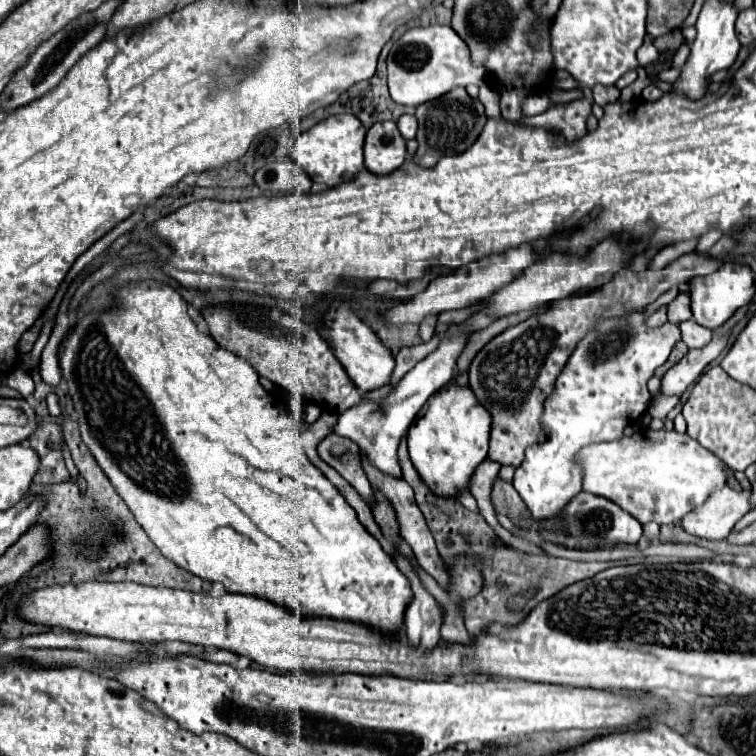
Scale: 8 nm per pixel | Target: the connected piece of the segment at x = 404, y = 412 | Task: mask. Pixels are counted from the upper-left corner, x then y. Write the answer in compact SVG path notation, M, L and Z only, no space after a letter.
M462 332L458 336L446 336L438 344L438 348L434 352L430 352L422 362L418 362L378 406L374 402L360 402L358 406L354 406L338 416L336 424L332 426L332 432L354 440L362 450L366 450L368 458L372 460L372 464L378 470L382 470L394 478L402 478L402 470L400 470L398 456L396 456L398 442L406 434L408 426L414 422L414 418L420 412L420 408L424 406L424 402L436 390L440 390L442 386L446 386L452 380L456 360L458 360L462 348L466 346L468 336L470 336L470 332Z

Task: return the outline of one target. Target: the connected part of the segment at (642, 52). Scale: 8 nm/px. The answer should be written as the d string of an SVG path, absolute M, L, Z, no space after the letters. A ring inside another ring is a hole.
M646 35L644 44L642 44L642 48L638 48L636 56L638 56L638 62L640 62L640 66L648 66L650 62L654 62L654 60L658 58L658 50L654 48L653 39L650 35ZM650 50L652 50L652 52L656 52L656 54L650 54Z

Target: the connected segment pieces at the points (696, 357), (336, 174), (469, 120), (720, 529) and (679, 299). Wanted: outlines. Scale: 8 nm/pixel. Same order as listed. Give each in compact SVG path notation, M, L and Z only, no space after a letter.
M726 330L724 334L714 332L708 346L698 348L698 350L688 350L688 354L674 368L670 368L668 374L662 378L660 394L682 396L682 392L698 380L698 376L704 372L704 368L722 354L722 350L728 344L728 338L730 338L730 330Z
M352 114L330 116L318 122L316 126L312 126L310 130L302 132L294 142L290 156L294 162L298 162L298 166L302 166L302 170L306 170L312 182L338 186L354 178L354 174L358 174L360 170L364 170L364 158L362 158L364 136L366 136L366 128L356 116Z
M454 88L452 92L444 94L442 98L436 98L434 102L424 102L422 106L416 108L416 118L418 118L418 150L414 154L414 162L420 166L434 166L442 156L454 156L460 152L466 152L482 132L486 124L486 114L484 106L480 100L474 100L468 96L464 88Z
M724 486L716 490L702 506L686 514L680 524L684 532L706 538L722 540L730 534L732 526L750 510L750 492Z
M682 292L668 304L668 320L674 322L674 324L680 324L680 322L690 320L690 318L692 318L690 296L686 292Z

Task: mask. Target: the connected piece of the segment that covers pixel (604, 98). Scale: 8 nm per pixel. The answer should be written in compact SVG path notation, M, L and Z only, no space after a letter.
M598 84L598 86L594 86L592 94L594 94L594 102L598 106L612 104L612 102L616 102L620 98L620 90L616 86L602 86L602 84Z

